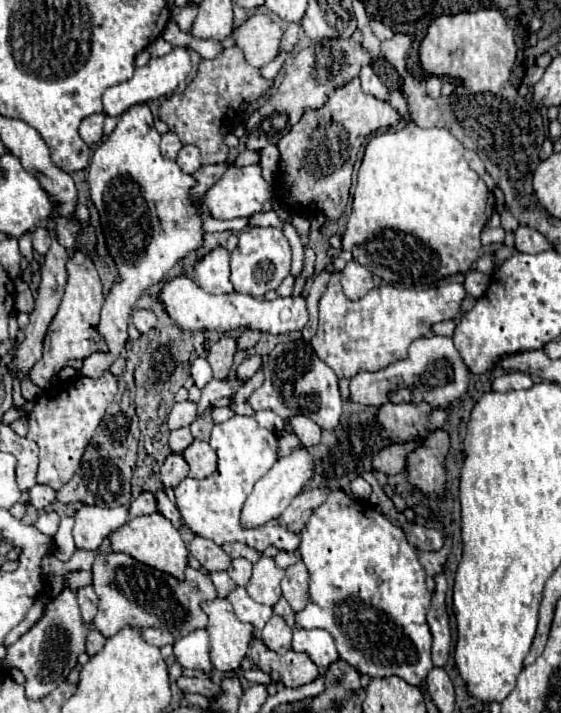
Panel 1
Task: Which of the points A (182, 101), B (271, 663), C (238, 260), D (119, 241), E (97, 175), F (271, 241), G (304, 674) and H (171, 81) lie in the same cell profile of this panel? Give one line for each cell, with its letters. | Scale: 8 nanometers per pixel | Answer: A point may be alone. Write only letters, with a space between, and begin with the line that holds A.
A
B G
C F
D E
H

